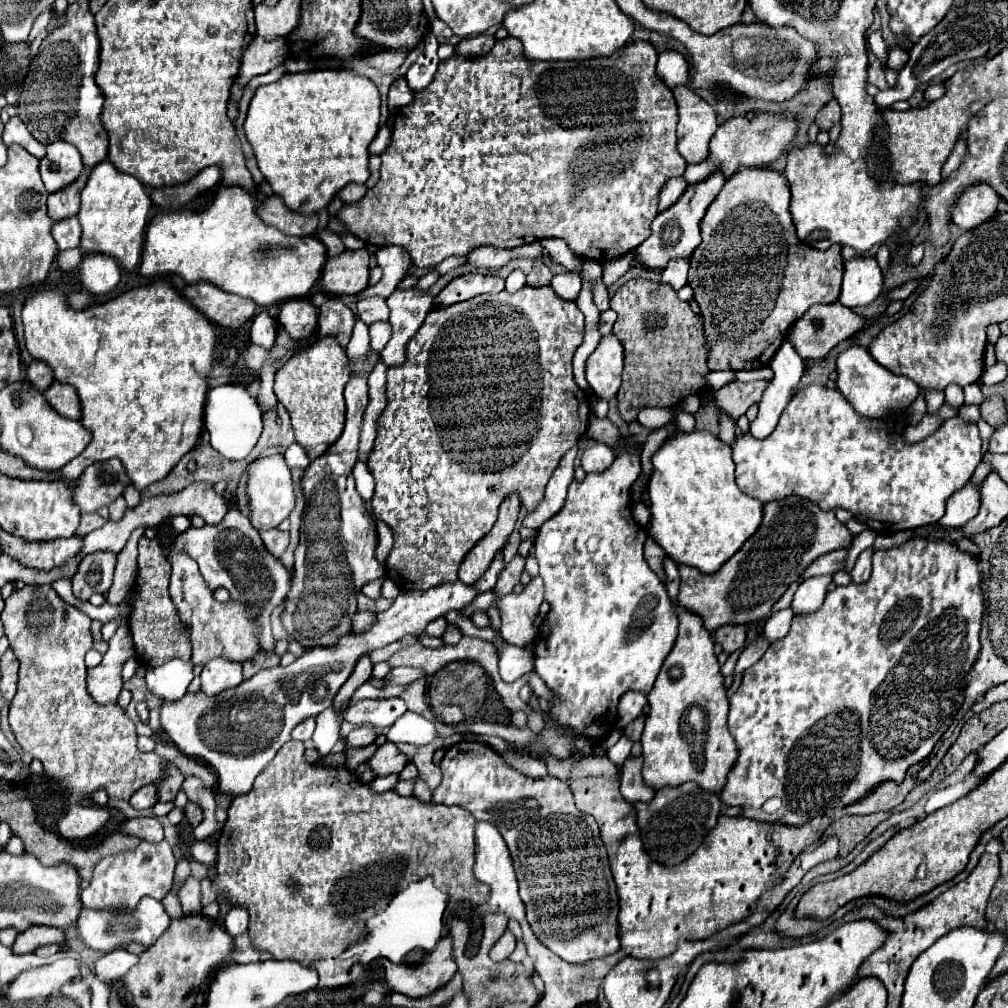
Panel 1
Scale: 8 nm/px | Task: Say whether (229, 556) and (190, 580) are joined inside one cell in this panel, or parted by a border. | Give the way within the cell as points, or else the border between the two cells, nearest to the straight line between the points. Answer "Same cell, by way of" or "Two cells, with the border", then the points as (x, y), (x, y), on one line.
Two cells, with the border (168, 552), (188, 553), (188, 556), (198, 563), (199, 571), (206, 586), (214, 591)

